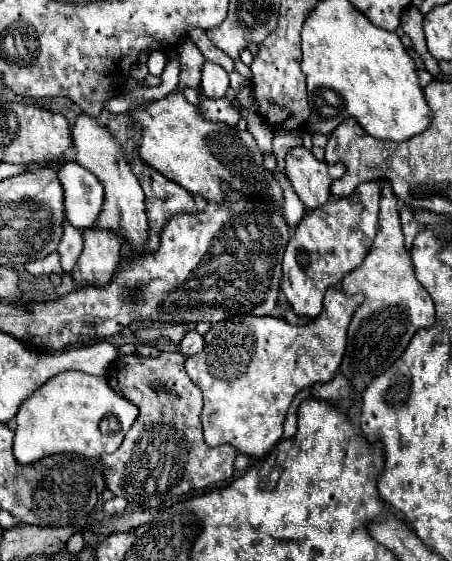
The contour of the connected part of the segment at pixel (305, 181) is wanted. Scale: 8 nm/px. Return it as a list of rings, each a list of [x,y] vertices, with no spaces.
[[[299,146],[287,152],[285,172],[305,208],[315,210],[331,198],[331,182],[345,174],[345,166],[341,162],[329,166],[315,160],[309,150]]]

